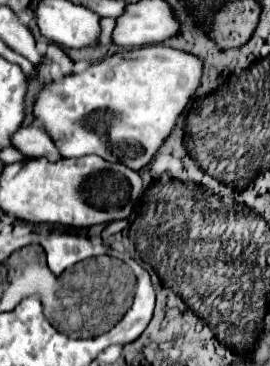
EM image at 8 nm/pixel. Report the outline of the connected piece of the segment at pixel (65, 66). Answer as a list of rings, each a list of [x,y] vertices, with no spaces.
[[[48,45],[45,57],[47,59],[50,59],[50,61],[54,61],[54,63],[58,63],[60,66],[60,69],[64,72],[52,72],[54,75],[57,76],[57,78],[52,79],[52,81],[57,81],[58,79],[61,79],[64,77],[64,75],[68,75],[68,73],[72,73],[72,61],[70,61],[70,57],[64,53],[64,49],[60,47],[60,45]]]

